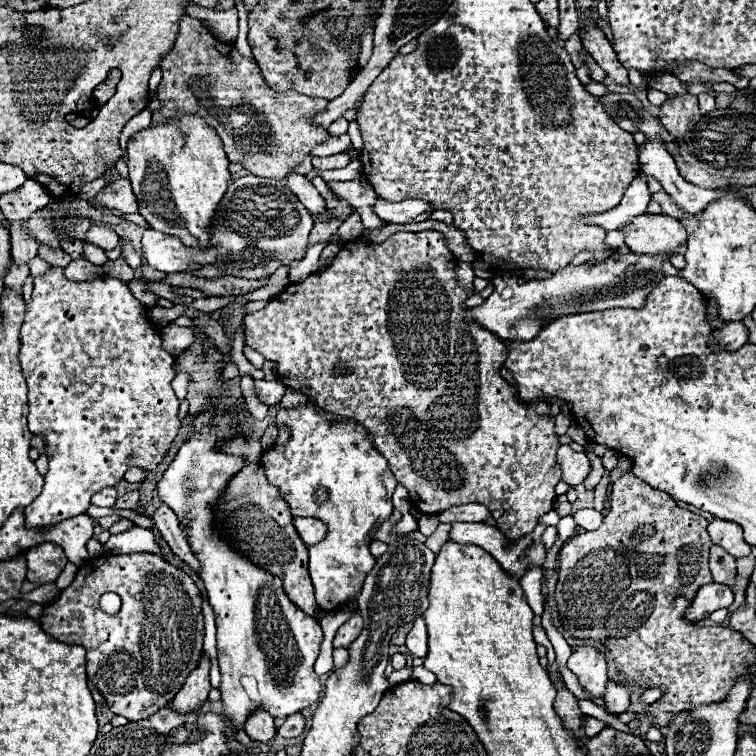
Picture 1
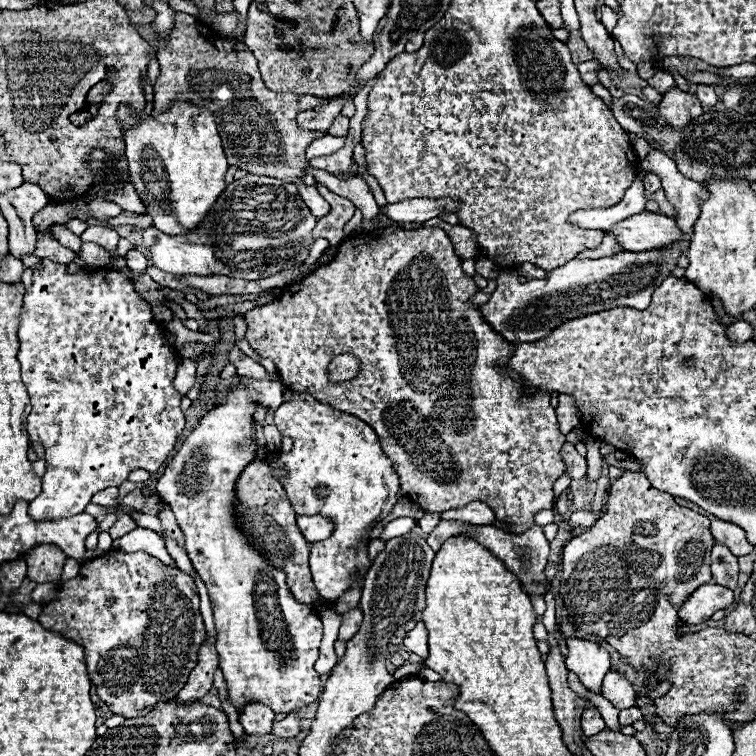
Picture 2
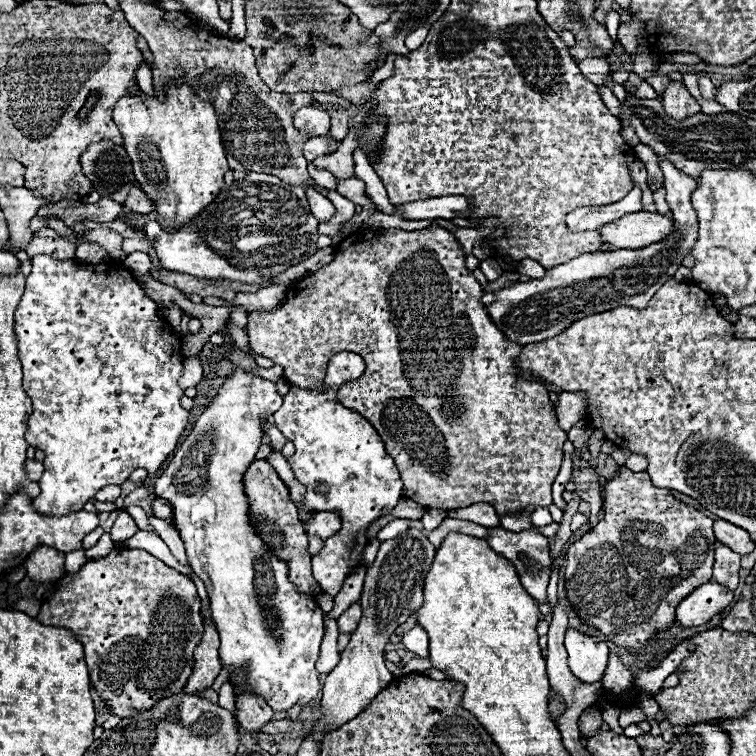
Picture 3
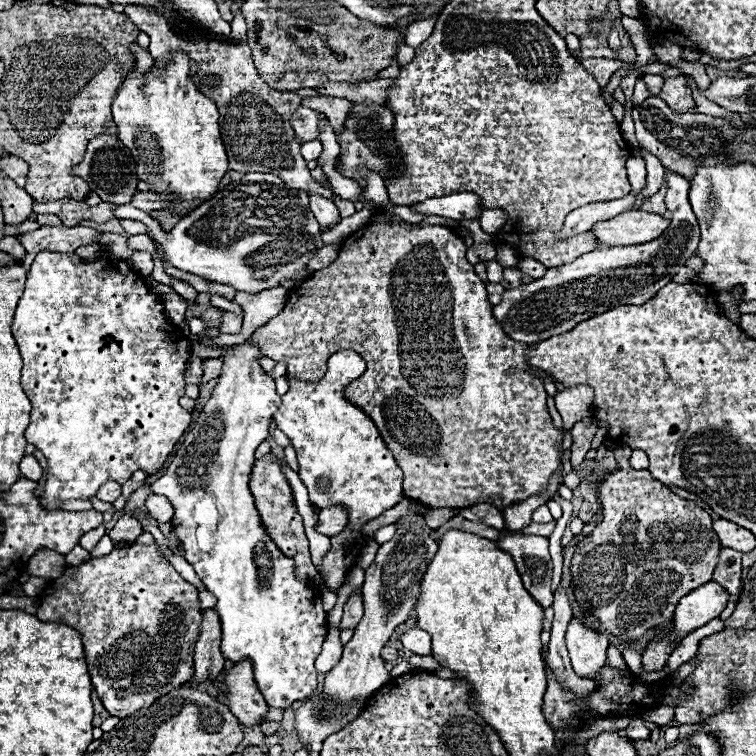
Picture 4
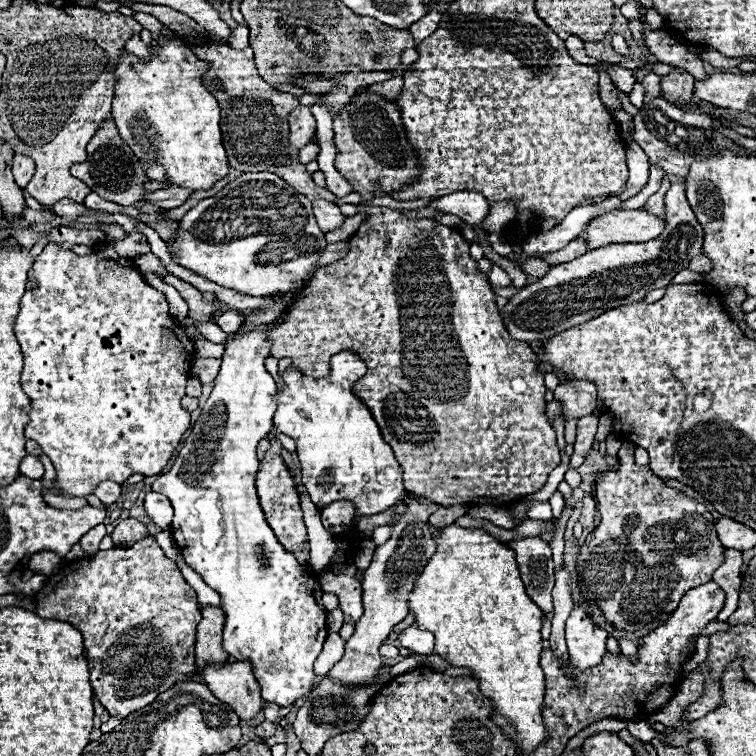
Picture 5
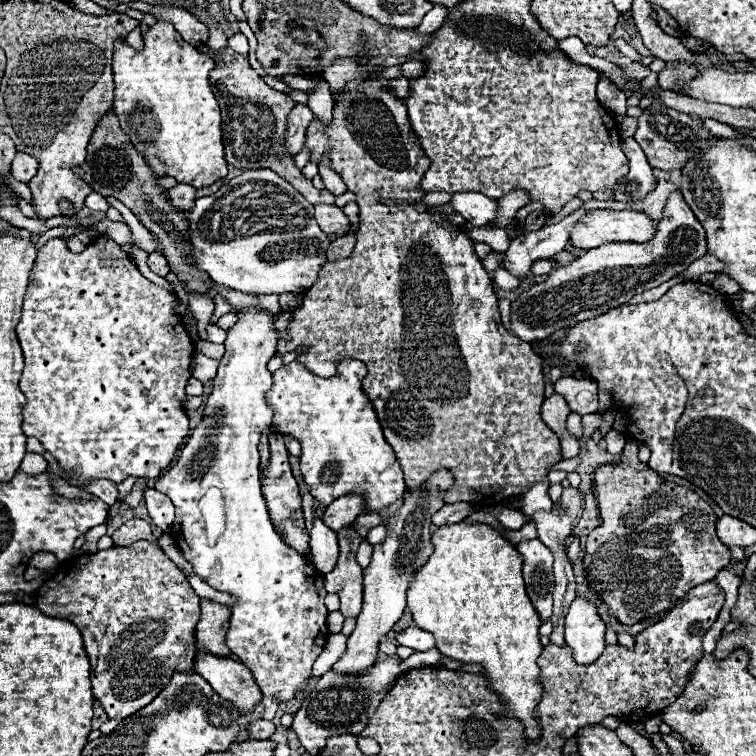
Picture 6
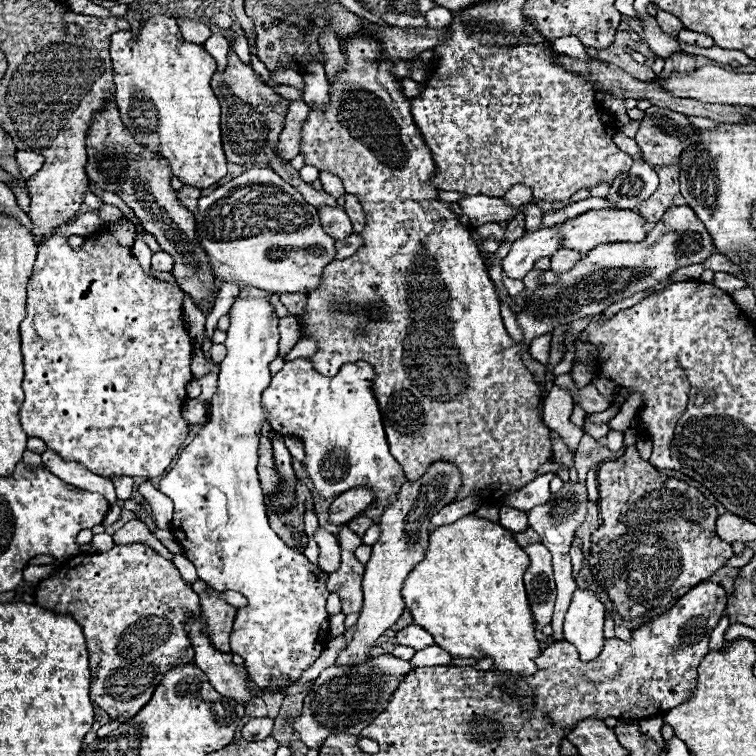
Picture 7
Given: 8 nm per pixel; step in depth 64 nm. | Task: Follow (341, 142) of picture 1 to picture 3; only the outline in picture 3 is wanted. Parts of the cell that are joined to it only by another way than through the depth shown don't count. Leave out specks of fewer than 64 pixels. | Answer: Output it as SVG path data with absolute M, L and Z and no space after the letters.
M310 138L304 144L304 156L308 158L308 162L314 162L318 156L324 156L328 152L328 138Z

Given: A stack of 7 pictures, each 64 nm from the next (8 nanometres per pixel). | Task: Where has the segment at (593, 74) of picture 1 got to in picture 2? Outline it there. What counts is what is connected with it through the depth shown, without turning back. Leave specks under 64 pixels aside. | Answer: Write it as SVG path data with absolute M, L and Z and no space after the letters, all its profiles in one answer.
M606 69L598 71L598 79L600 80L600 83L610 91L610 94L613 97L620 98L625 94L622 90L619 90L618 87L612 82L611 75Z

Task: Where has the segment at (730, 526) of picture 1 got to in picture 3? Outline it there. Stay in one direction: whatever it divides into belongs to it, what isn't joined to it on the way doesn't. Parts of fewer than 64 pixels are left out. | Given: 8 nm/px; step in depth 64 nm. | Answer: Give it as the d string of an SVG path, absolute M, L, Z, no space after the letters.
M720 518L714 520L714 534L720 544L732 548L738 554L750 554L754 550L754 542L750 540L750 534L744 528L734 526L726 520Z

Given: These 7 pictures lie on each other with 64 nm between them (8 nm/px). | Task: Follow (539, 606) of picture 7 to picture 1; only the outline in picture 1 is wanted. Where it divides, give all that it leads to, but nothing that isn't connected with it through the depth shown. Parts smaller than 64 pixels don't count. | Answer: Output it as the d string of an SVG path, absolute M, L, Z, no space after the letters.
M456 522L456 524L452 526L450 538L452 538L454 542L476 544L476 546L484 548L486 552L490 552L490 554L498 560L498 564L500 564L506 572L510 572L512 576L522 578L530 568L544 564L544 558L546 558L546 548L544 548L544 544L542 544L542 532L544 532L544 528L546 528L544 524L538 524L538 526L534 528L534 532L522 536L520 540L510 542L510 540L506 538L506 534L500 532L496 526L488 526L488 524L482 524L482 522L480 522L480 524L474 524L474 522Z

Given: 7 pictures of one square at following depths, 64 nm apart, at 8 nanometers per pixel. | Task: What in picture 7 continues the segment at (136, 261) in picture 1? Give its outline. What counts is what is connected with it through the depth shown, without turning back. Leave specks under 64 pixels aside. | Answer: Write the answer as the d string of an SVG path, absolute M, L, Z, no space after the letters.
M156 252L156 254L152 254L152 268L154 270L162 270L162 272L172 272L174 260L166 252Z

